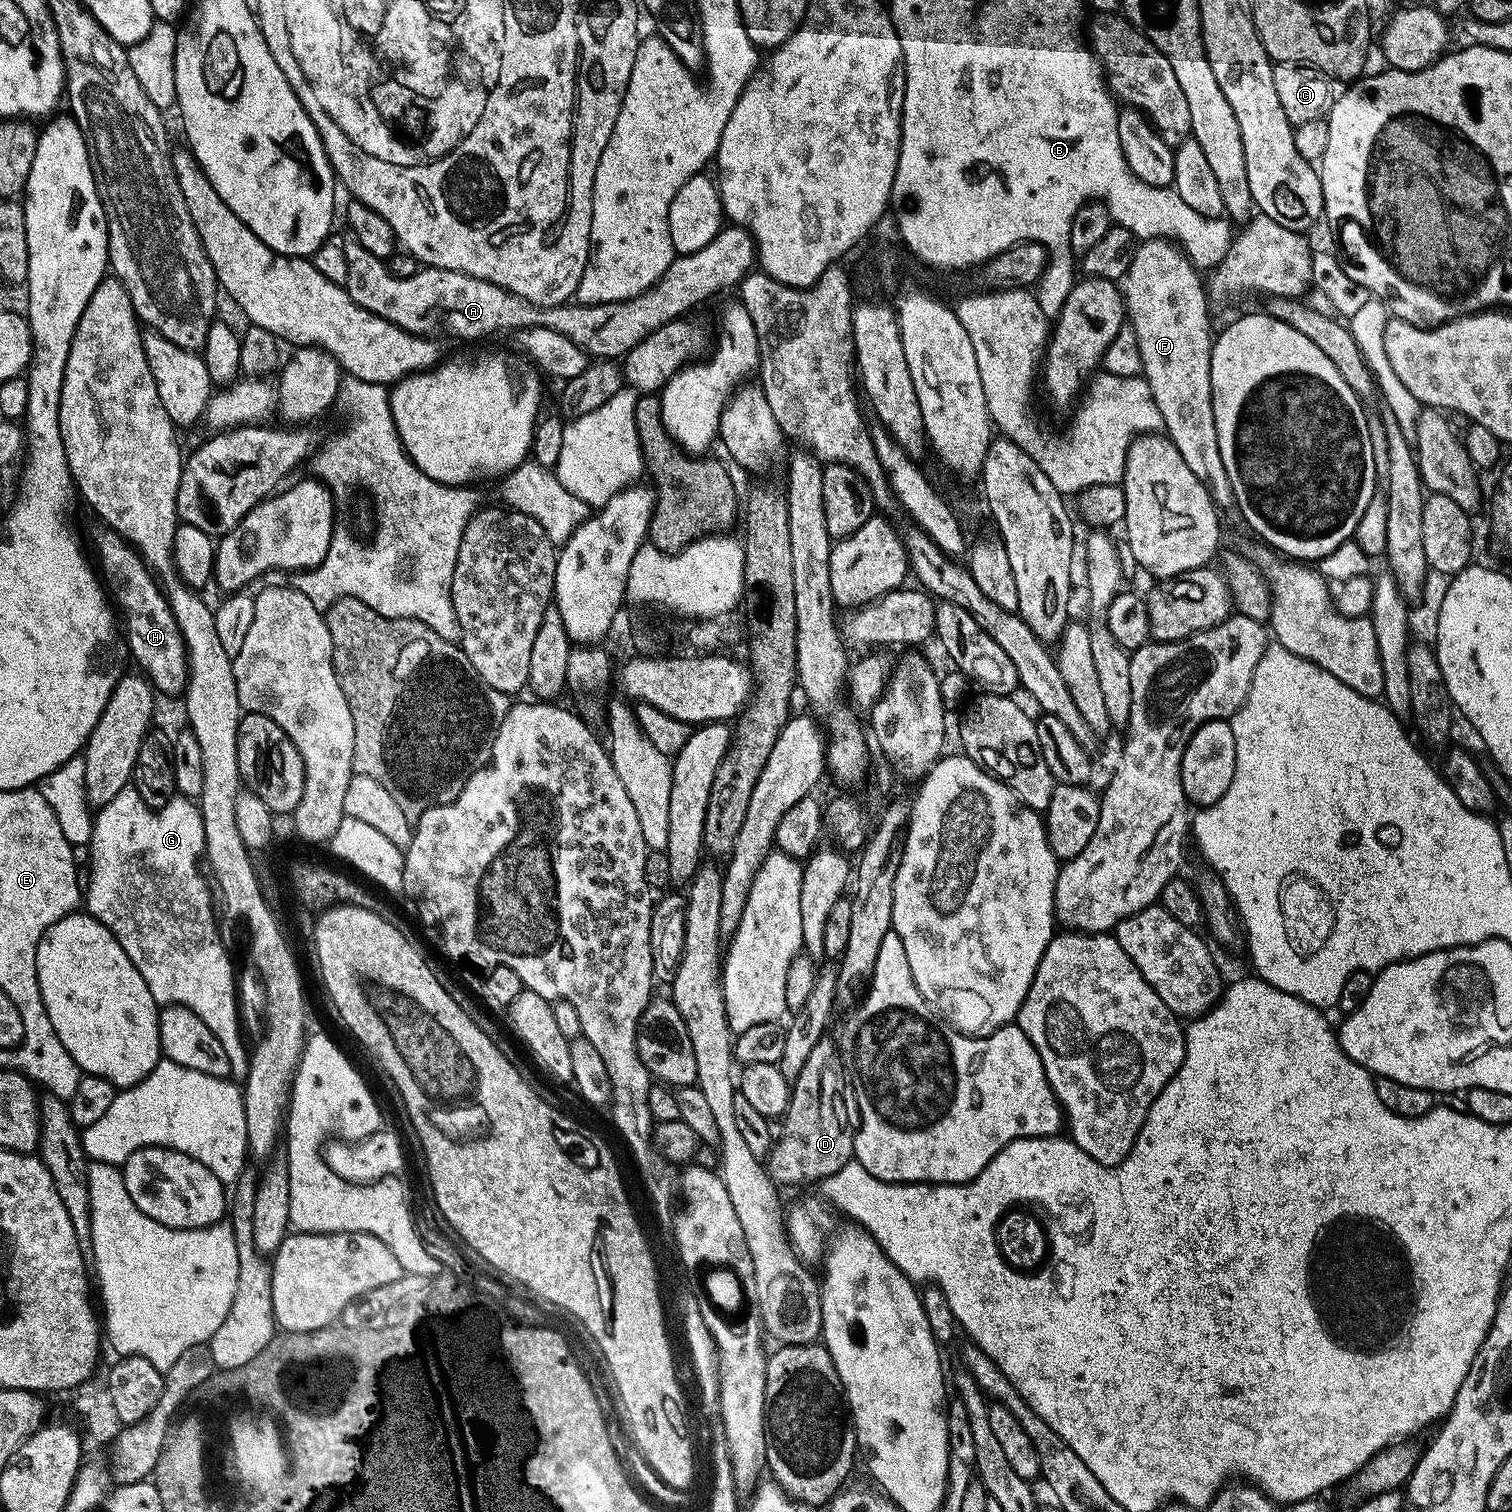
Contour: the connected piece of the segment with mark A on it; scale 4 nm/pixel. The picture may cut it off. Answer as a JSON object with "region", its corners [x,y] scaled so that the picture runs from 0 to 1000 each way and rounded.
{"region":[[[489,149],[479,150],[464,165],[453,169],[448,169],[443,177],[437,181],[437,185],[426,193],[423,193],[416,198],[407,198],[403,201],[385,201],[383,200],[374,200],[368,202],[367,204],[358,204],[335,193],[334,190],[330,190],[329,188],[325,188],[321,185],[317,185],[313,183],[309,183],[307,180],[301,180],[294,177],[278,177],[271,184],[262,184],[257,179],[257,175],[251,169],[248,169],[238,162],[235,157],[228,158],[228,172],[230,174],[230,184],[229,190],[231,197],[237,202],[255,210],[258,214],[269,218],[270,220],[283,221],[283,219],[289,214],[302,222],[323,222],[325,220],[336,220],[338,217],[346,218],[348,217],[363,217],[369,218],[369,221],[374,221],[376,224],[384,231],[389,233],[393,237],[412,237],[416,231],[422,229],[431,220],[435,220],[438,216],[440,216],[444,212],[450,211],[457,205],[460,201],[479,193],[481,190],[486,191],[489,186],[498,179],[499,177],[499,159],[495,155],[495,151]]]}

